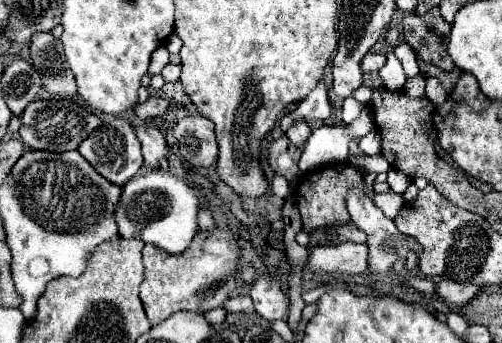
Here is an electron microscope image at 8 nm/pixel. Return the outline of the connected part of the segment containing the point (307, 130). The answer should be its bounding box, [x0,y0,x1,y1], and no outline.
[285,121,311,147]

